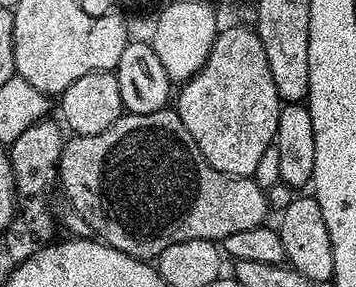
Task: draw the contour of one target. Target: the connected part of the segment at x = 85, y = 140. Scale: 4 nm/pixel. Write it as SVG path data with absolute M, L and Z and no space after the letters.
M174 109L145 115L125 113L110 129L102 129L102 133L72 135L62 149L58 172L59 186L64 186L68 198L67 206L82 215L94 236L145 261L155 260L162 249L178 245L178 241L223 241L230 233L265 226L268 199L256 181L252 177L218 173L218 169L211 167Z

